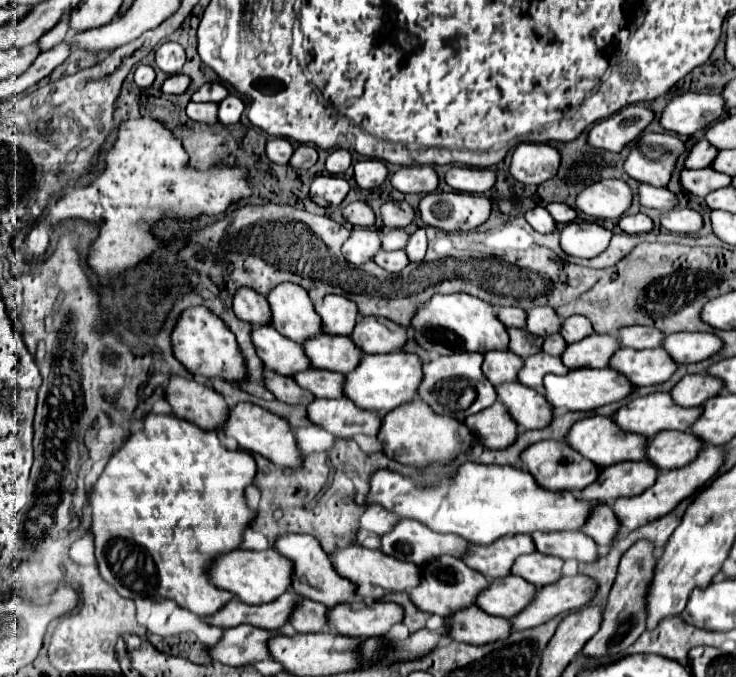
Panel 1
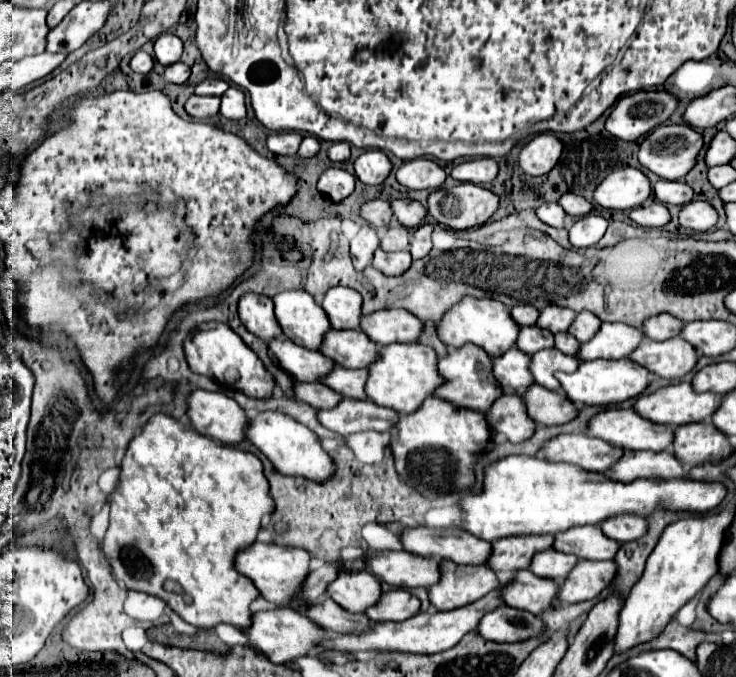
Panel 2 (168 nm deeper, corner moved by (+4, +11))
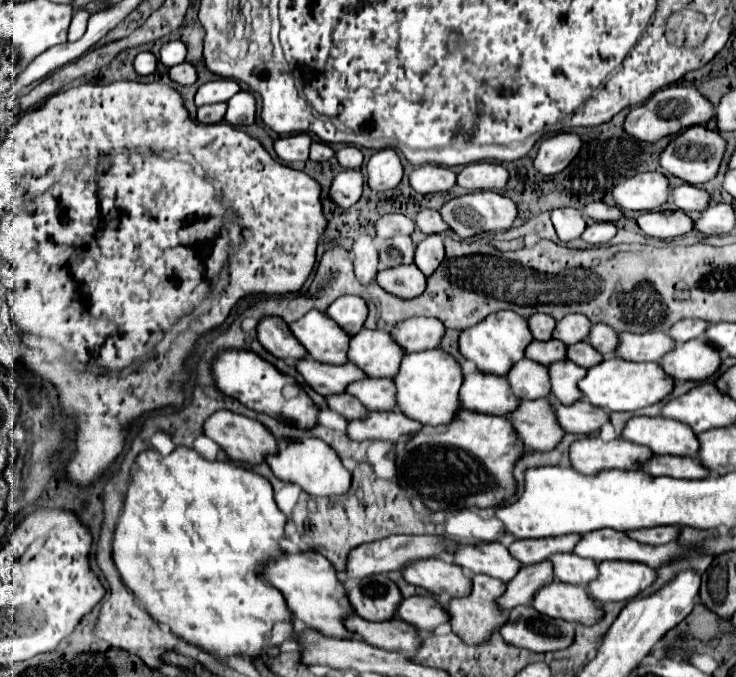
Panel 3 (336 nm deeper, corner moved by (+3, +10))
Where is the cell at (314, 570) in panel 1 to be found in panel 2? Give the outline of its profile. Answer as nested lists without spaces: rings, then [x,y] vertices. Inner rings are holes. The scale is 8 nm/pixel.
[[[337,561],[337,579],[329,583],[327,595],[351,613],[363,613],[381,595],[381,583],[367,569],[343,569],[343,561]]]

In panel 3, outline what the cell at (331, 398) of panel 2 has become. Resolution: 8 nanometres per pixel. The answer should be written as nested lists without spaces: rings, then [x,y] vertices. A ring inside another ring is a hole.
[[[352,394],[328,396],[328,406],[332,410],[340,412],[346,420],[364,420],[364,414],[368,414],[368,410],[362,406],[362,402]]]

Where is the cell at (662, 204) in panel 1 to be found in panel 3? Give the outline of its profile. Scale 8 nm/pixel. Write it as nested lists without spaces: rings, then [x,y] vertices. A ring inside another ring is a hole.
[[[682,184],[682,186],[674,188],[672,202],[676,208],[680,208],[684,212],[704,212],[710,204],[710,194],[698,186]]]

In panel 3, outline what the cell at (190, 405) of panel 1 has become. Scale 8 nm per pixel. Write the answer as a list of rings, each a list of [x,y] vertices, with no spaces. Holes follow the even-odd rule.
[[[220,410],[214,416],[210,416],[204,424],[204,434],[208,438],[212,438],[228,454],[230,460],[246,462],[252,466],[262,464],[266,460],[266,456],[276,454],[276,450],[278,450],[278,442],[272,436],[272,432],[266,430],[258,420],[252,420],[252,418],[246,418],[240,414],[232,414],[228,410]]]

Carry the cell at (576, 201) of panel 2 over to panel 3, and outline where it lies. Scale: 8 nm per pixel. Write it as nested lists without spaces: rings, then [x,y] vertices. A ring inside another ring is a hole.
[[[592,202],[584,208],[584,214],[596,222],[616,222],[620,218],[624,218],[622,210],[616,206],[608,206],[604,202]]]

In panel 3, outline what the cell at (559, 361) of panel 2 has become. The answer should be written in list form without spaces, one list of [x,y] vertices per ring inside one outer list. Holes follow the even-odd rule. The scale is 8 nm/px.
[[[570,360],[558,362],[550,366],[550,382],[552,382],[552,394],[564,404],[572,406],[574,402],[582,400],[584,394],[578,390],[578,380],[584,378],[588,370],[576,366]]]

